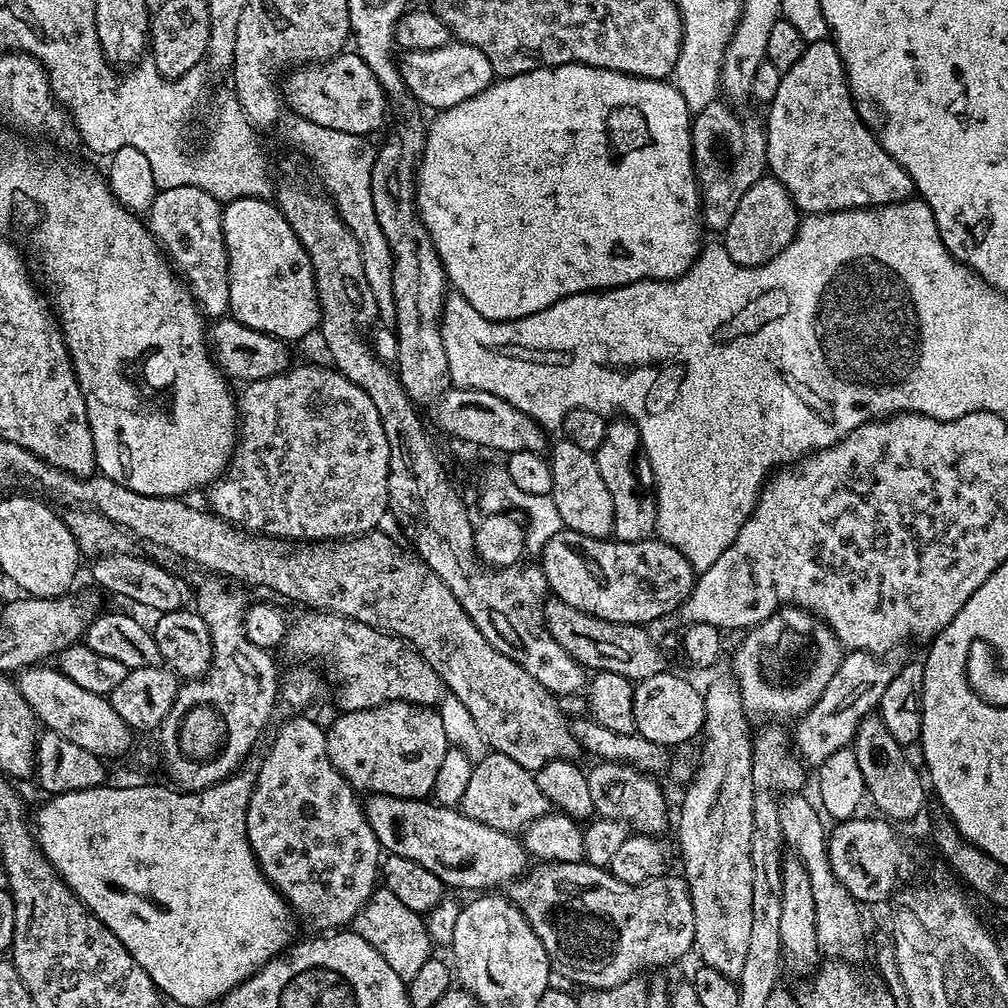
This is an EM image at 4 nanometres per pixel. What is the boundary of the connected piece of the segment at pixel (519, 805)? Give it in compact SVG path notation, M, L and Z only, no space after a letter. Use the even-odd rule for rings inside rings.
M489 751L473 763L470 783L466 785L466 794L462 794L458 808L474 818L474 822L482 822L482 826L513 834L523 833L530 822L542 818L550 811L546 794L538 790L535 775L518 766L514 758L506 758L506 754L494 751Z

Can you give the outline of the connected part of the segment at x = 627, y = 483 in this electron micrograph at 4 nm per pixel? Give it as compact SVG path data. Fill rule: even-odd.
M616 418L609 423L606 438L594 454L614 504L612 536L618 540L647 540L656 531L656 485L651 466L646 462L636 464L636 455L639 457L641 452L636 425L627 418Z

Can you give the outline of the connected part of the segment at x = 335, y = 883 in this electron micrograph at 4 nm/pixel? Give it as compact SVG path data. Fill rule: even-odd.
M296 714L293 720L288 720L276 732L276 737L272 740L272 745L268 748L268 757L260 760L260 770L256 774L256 787L252 789L252 797L246 810L246 834L252 847L252 853L256 855L260 869L264 872L264 877L270 881L280 891L281 896L288 901L288 907L293 913L305 916L312 920L316 930L340 930L345 926L351 925L356 919L357 914L367 904L373 892L378 887L378 873L382 868L382 849L374 830L370 830L370 822L364 813L364 806L357 789L349 784L348 779L335 768L330 762L328 753L328 734L323 727L319 728L308 714Z

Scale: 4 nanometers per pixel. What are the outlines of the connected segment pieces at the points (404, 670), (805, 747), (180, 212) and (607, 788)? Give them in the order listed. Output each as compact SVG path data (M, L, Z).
M304 610L289 623L282 648L296 660L321 660L332 671L340 712L366 710L389 700L436 706L446 692L438 674L403 640L333 612Z
M849 651L845 655L834 678L830 678L826 690L822 690L822 698L818 698L812 709L795 721L794 748L805 765L818 766L826 762L834 750L851 745L858 726L879 709L882 693L886 686L890 686L890 678L894 678L896 668L888 662L879 656L871 656L869 652Z
M174 186L157 191L147 205L146 223L149 232L156 237L161 249L182 277L196 305L208 318L224 318L230 309L230 274L228 251L222 230L221 201L198 186Z
M615 760L593 763L593 768L587 769L588 785L590 786L590 802L595 815L605 820L621 820L628 824L633 833L659 837L660 831L668 824L668 804L664 801L664 792L655 775L639 772L629 764L618 764Z

